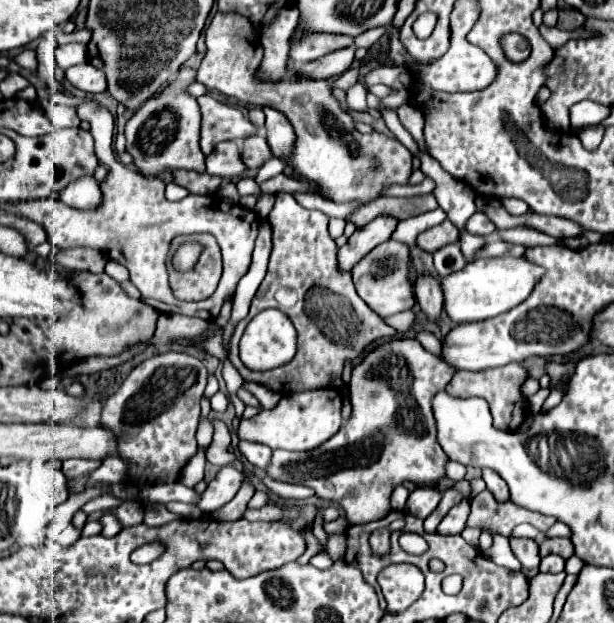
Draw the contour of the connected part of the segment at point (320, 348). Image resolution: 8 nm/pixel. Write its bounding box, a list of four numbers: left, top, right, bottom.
[231,193,397,395]

